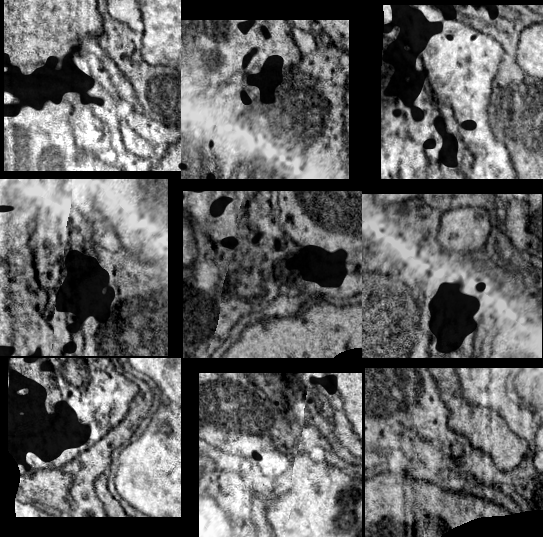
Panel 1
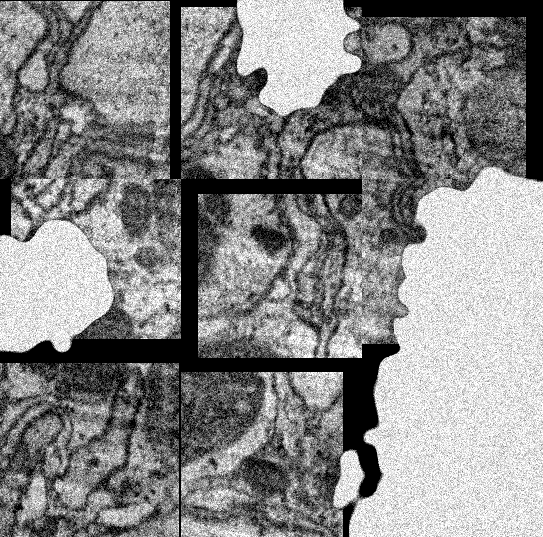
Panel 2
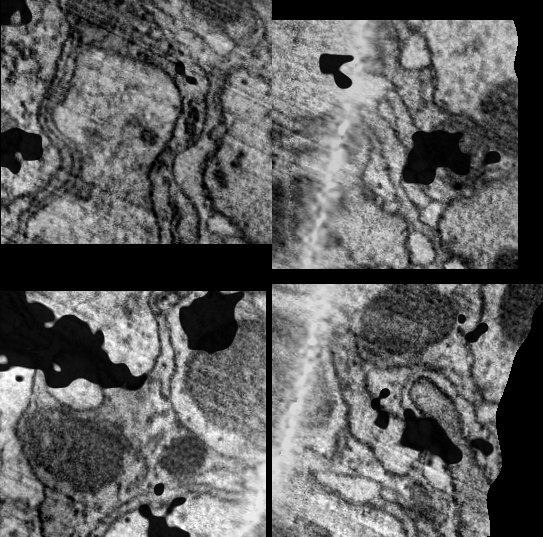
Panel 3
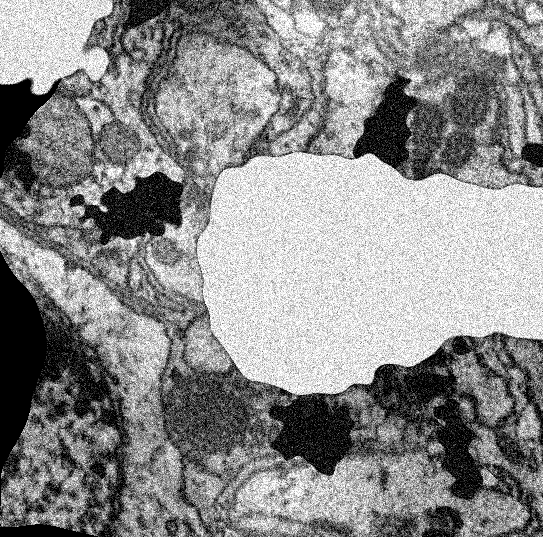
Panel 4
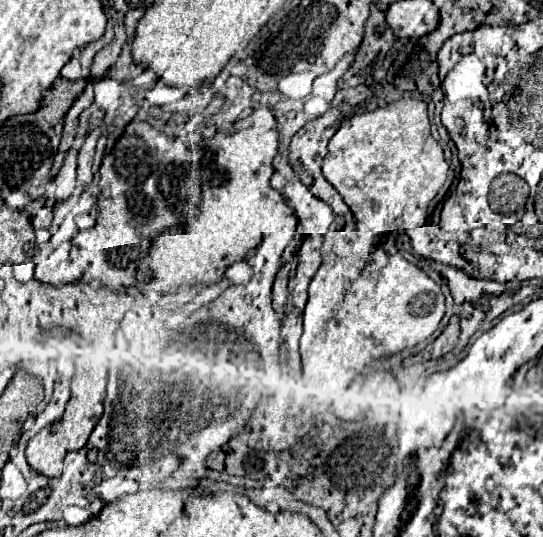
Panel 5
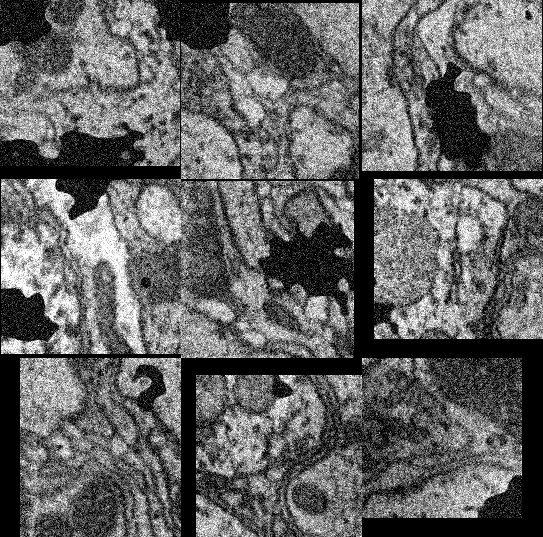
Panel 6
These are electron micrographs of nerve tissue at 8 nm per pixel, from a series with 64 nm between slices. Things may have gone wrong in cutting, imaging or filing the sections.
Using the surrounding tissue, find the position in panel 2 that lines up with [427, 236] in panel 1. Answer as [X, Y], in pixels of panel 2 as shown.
[425, 47]

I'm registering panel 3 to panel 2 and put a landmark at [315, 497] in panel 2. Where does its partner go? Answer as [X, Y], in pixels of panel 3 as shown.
[128, 476]

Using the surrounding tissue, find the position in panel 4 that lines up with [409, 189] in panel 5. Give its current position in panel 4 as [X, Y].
[193, 120]

